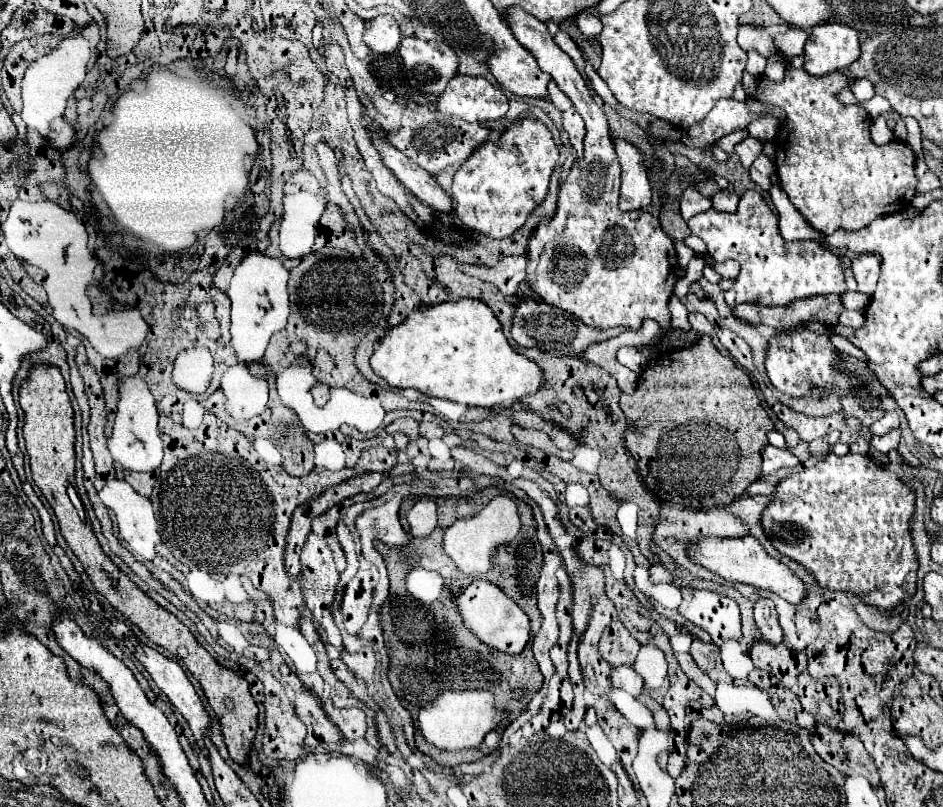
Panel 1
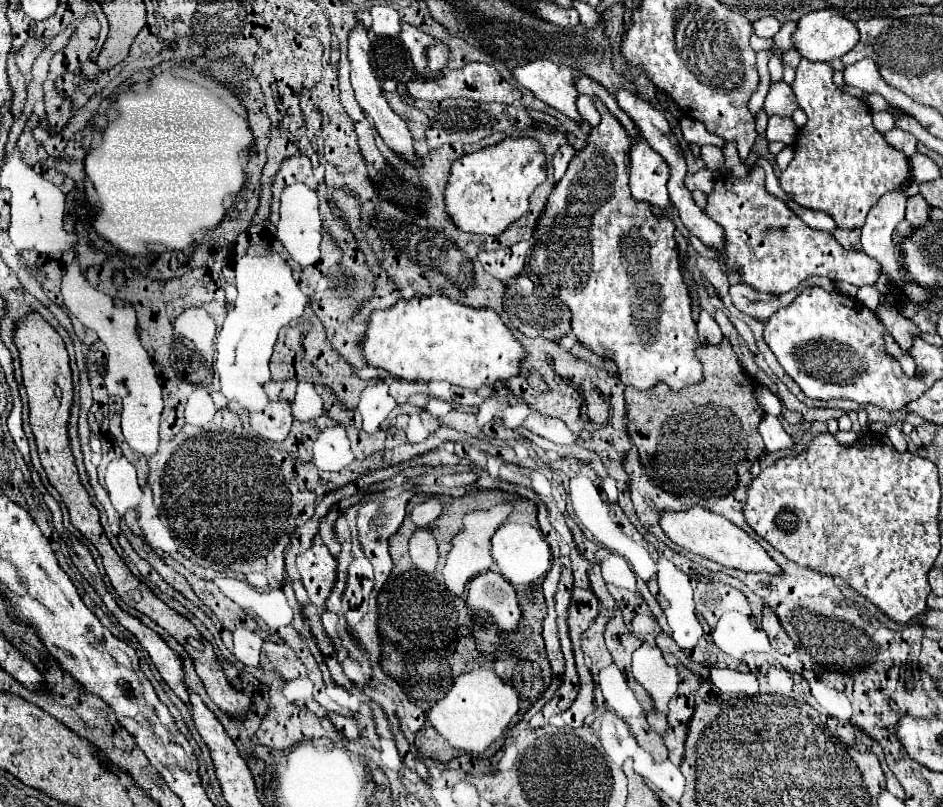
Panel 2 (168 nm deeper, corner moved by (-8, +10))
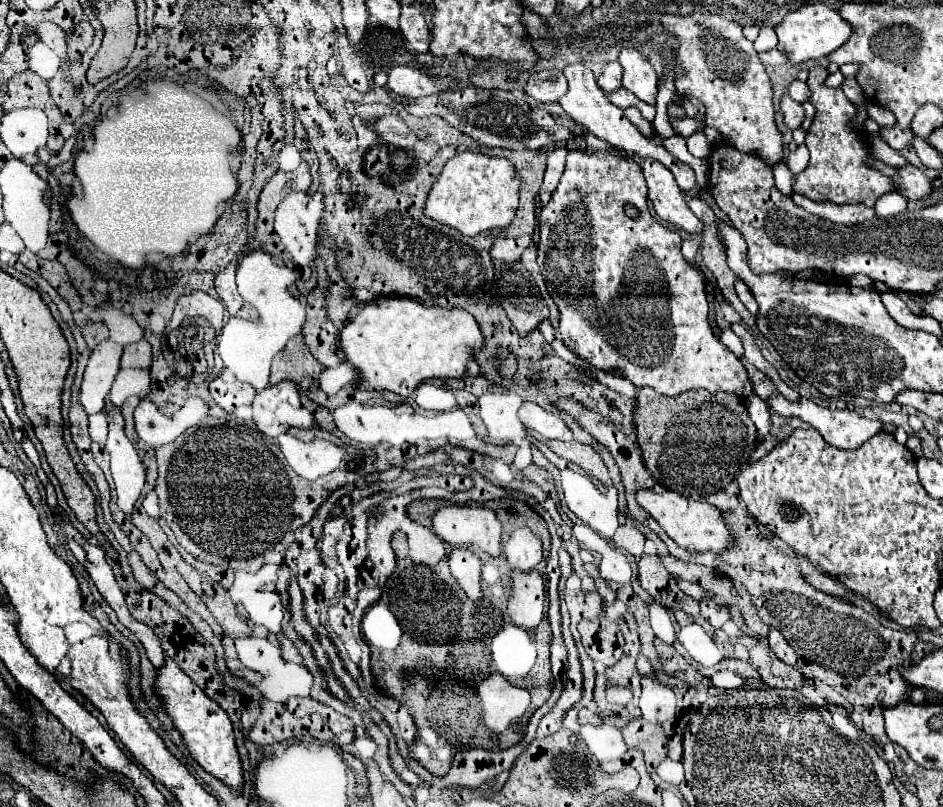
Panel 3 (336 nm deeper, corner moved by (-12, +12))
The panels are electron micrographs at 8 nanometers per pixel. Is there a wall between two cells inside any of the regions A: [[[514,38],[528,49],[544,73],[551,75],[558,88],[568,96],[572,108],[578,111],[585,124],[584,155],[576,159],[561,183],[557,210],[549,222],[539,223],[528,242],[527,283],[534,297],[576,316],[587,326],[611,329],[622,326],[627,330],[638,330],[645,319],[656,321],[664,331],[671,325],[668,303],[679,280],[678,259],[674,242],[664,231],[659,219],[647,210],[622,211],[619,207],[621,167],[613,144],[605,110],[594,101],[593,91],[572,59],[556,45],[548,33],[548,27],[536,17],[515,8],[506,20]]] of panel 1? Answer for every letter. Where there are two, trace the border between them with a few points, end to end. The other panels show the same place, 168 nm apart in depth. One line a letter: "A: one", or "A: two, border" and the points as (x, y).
A: one

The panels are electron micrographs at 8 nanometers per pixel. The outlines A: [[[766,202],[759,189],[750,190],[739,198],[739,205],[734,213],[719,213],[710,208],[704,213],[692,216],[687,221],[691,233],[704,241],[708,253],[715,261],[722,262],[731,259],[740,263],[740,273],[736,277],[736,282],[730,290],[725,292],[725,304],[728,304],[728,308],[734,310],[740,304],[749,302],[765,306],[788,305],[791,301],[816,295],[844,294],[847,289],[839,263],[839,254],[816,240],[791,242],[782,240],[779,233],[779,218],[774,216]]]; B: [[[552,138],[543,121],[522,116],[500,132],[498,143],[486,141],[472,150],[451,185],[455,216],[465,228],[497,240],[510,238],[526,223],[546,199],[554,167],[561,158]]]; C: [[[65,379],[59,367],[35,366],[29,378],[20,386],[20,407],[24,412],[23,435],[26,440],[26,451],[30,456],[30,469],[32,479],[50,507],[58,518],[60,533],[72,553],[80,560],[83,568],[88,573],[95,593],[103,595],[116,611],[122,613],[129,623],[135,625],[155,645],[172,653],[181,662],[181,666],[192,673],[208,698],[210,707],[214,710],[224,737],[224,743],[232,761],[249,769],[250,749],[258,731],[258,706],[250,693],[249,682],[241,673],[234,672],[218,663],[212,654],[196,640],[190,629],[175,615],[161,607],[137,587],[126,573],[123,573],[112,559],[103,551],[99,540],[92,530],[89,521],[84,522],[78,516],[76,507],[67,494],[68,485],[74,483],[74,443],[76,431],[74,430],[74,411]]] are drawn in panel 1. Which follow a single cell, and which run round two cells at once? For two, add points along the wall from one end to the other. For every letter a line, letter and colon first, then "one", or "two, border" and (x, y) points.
A: one
B: one
C: one

